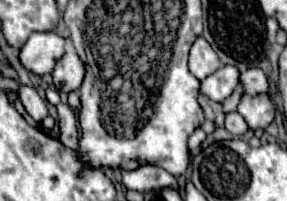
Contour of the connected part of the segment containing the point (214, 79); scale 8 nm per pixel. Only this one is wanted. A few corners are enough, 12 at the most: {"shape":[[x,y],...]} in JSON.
{"shape":[[223,65],[205,81],[201,93],[221,103],[239,83],[239,71]]}

